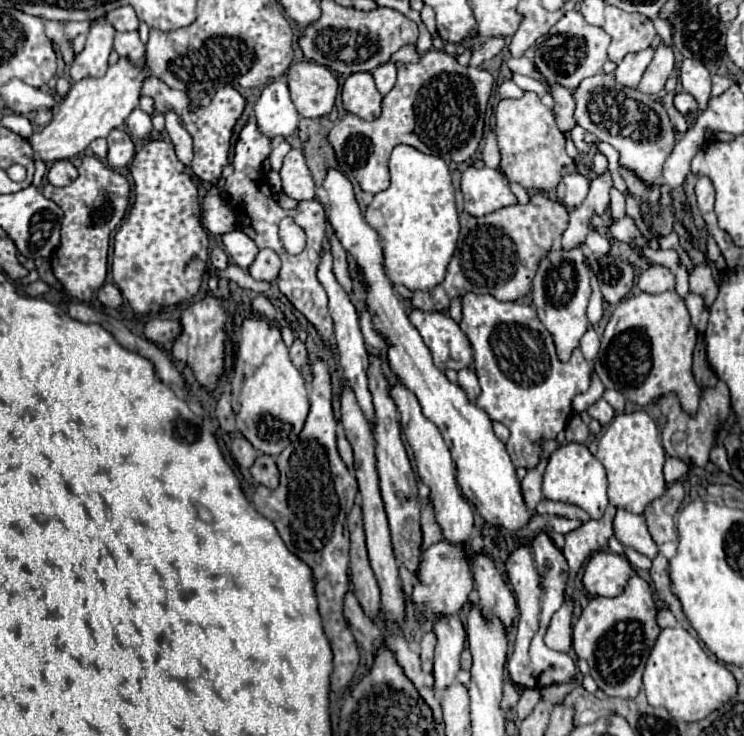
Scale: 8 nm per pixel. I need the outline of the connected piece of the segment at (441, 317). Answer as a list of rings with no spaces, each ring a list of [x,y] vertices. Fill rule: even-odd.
[[[412,310],[408,318],[412,326],[420,332],[424,344],[428,346],[436,368],[440,370],[452,368],[458,372],[462,368],[472,366],[474,362],[472,344],[448,314]]]

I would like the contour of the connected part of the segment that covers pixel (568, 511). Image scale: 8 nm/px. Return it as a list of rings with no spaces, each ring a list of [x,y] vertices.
[[[546,498],[536,506],[536,512],[548,514],[548,516],[560,516],[560,518],[576,518],[576,520],[582,520],[582,522],[590,520],[590,516],[582,508],[570,506],[570,504],[564,504],[564,502],[552,502],[552,500],[546,500]]]

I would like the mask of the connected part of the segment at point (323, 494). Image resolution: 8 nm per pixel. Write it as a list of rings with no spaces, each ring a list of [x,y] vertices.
[[[318,358],[312,364],[312,396],[310,396],[310,414],[296,442],[282,450],[278,456],[280,470],[280,486],[276,490],[268,490],[258,486],[252,502],[256,510],[274,522],[278,534],[292,554],[304,560],[312,572],[316,582],[318,610],[322,616],[326,638],[334,652],[334,672],[332,672],[332,690],[342,690],[354,676],[358,668],[358,644],[354,652],[354,636],[346,626],[342,606],[344,596],[350,590],[348,582],[348,538],[344,536],[346,522],[346,506],[354,504],[354,496],[358,486],[344,488],[344,478],[348,474],[342,458],[336,450],[336,418],[332,412],[332,380],[330,370],[324,358]]]

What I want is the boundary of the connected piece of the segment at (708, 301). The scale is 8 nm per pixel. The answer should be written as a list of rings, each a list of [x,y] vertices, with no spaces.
[[[696,266],[690,274],[690,290],[704,298],[704,308],[710,308],[718,296],[718,284],[712,278],[710,266]]]

